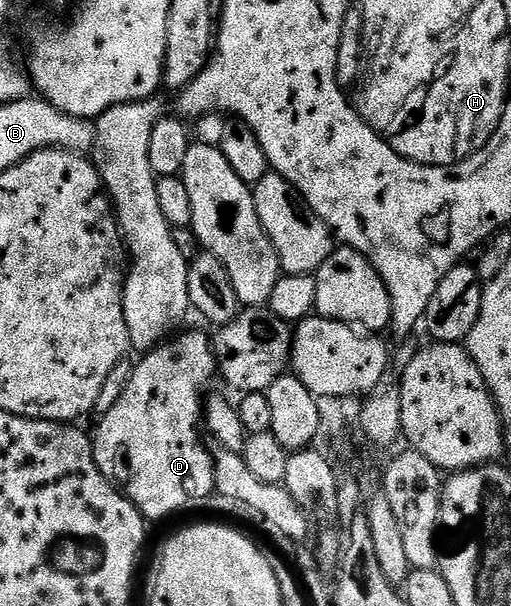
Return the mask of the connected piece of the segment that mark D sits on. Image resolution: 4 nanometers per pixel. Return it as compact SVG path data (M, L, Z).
M199 330L182 334L142 355L143 363L135 366L125 392L121 392L121 400L117 400L117 404L98 419L99 427L93 433L95 463L147 520L179 514L194 502L203 502L215 494L215 459L199 435L199 426L201 430L205 418L207 385L217 378L215 347L212 339L206 338Z

